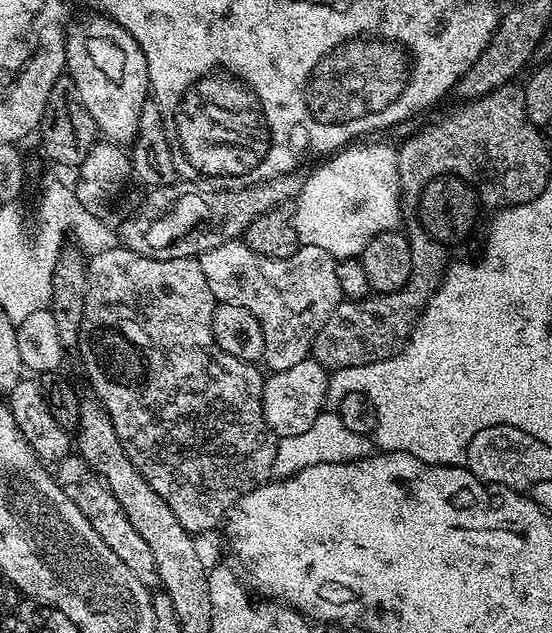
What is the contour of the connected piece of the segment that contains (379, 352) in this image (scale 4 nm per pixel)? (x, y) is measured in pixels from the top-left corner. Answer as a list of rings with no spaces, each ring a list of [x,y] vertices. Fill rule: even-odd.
[[[415,269],[410,274],[410,280],[399,291],[383,295],[371,293],[365,299],[339,303],[328,321],[324,321],[320,333],[316,333],[312,348],[313,359],[327,369],[357,369],[392,357],[402,349],[414,332],[414,326],[418,324],[422,311],[438,290],[439,282],[439,272]]]

